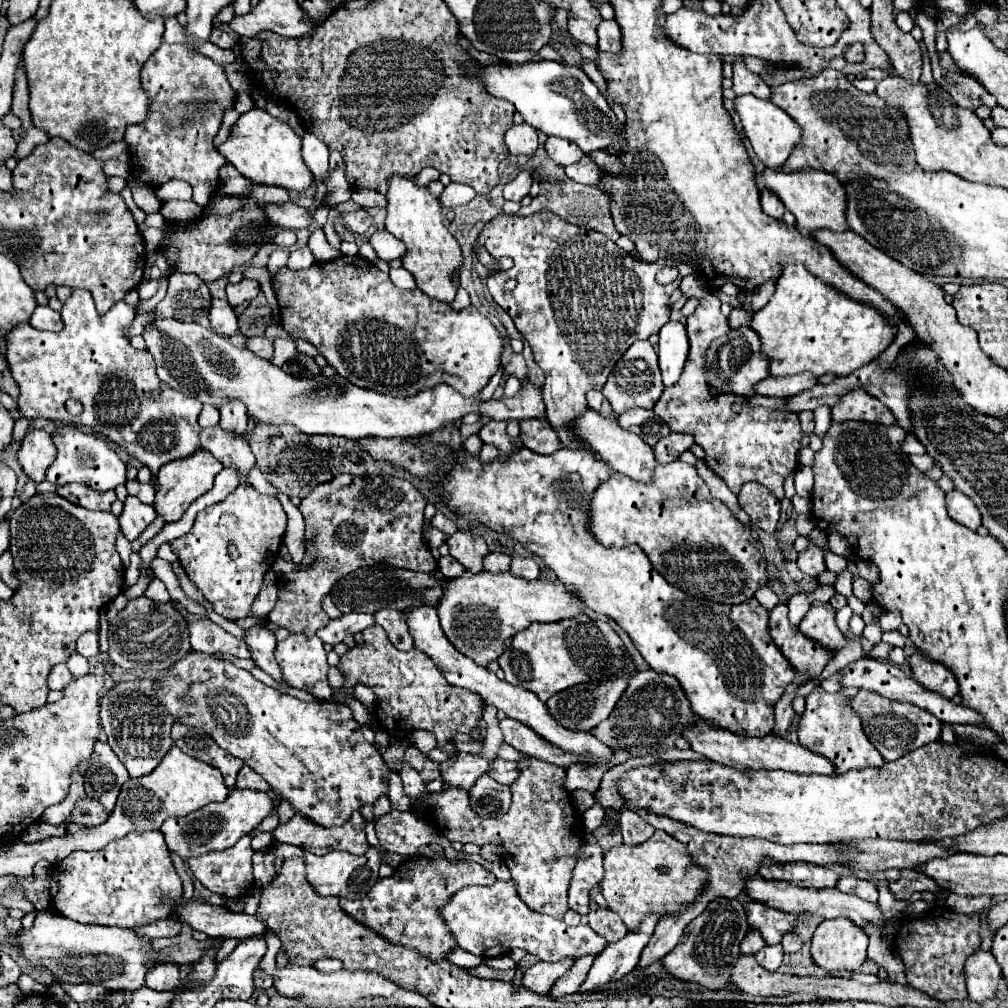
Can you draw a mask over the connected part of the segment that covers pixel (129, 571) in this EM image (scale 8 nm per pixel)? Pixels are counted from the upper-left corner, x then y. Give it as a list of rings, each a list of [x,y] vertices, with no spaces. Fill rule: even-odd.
[[[133,552],[130,556],[130,566],[125,570],[125,583],[130,587],[134,585],[140,576],[139,565],[142,562],[141,557],[138,553]]]

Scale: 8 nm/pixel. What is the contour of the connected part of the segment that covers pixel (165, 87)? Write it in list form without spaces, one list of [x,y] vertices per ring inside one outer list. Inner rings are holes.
[[[162,43],[142,69],[142,87],[152,95],[148,119],[140,125],[128,125],[124,141],[130,149],[134,179],[144,181],[150,187],[160,187],[170,179],[182,179],[192,185],[194,201],[204,207],[220,187],[220,169],[226,159],[214,149],[212,139],[222,127],[224,113],[234,107],[236,93],[230,87],[224,68],[216,65],[206,55],[198,53],[190,43]],[[200,91],[214,91],[218,103],[210,105],[204,115],[196,115],[190,121],[186,103],[198,101]]]

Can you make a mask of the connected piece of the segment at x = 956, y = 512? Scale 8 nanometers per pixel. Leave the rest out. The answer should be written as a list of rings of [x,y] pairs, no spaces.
[[[952,489],[950,493],[946,493],[946,505],[948,505],[948,515],[954,521],[958,521],[960,525],[966,525],[972,531],[976,531],[980,527],[982,515],[980,515],[978,507],[972,503],[972,499],[962,495],[962,491]]]

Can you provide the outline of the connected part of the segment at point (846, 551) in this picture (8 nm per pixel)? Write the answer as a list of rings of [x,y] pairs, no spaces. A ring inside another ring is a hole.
[[[830,533],[830,535],[828,535],[828,547],[830,547],[830,551],[836,553],[836,555],[842,555],[842,557],[852,555],[850,543],[848,543],[842,535],[838,535],[838,533]]]

